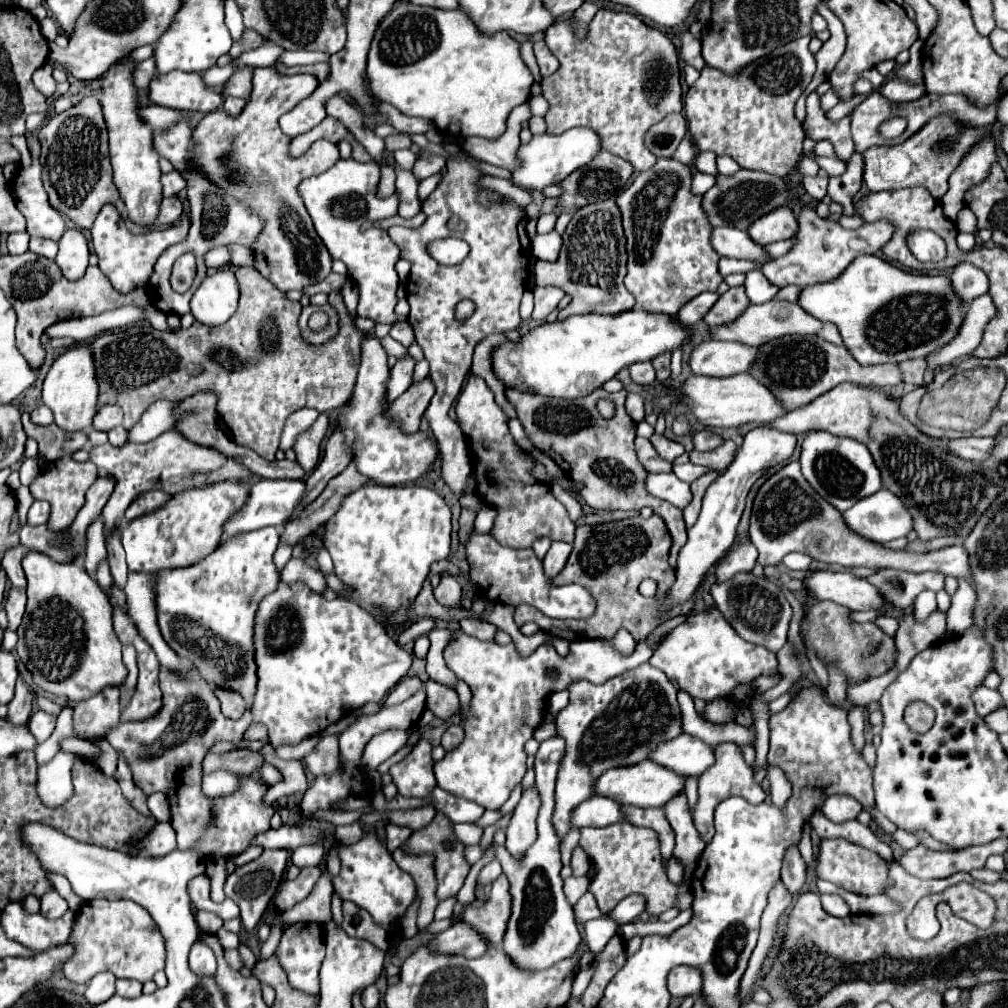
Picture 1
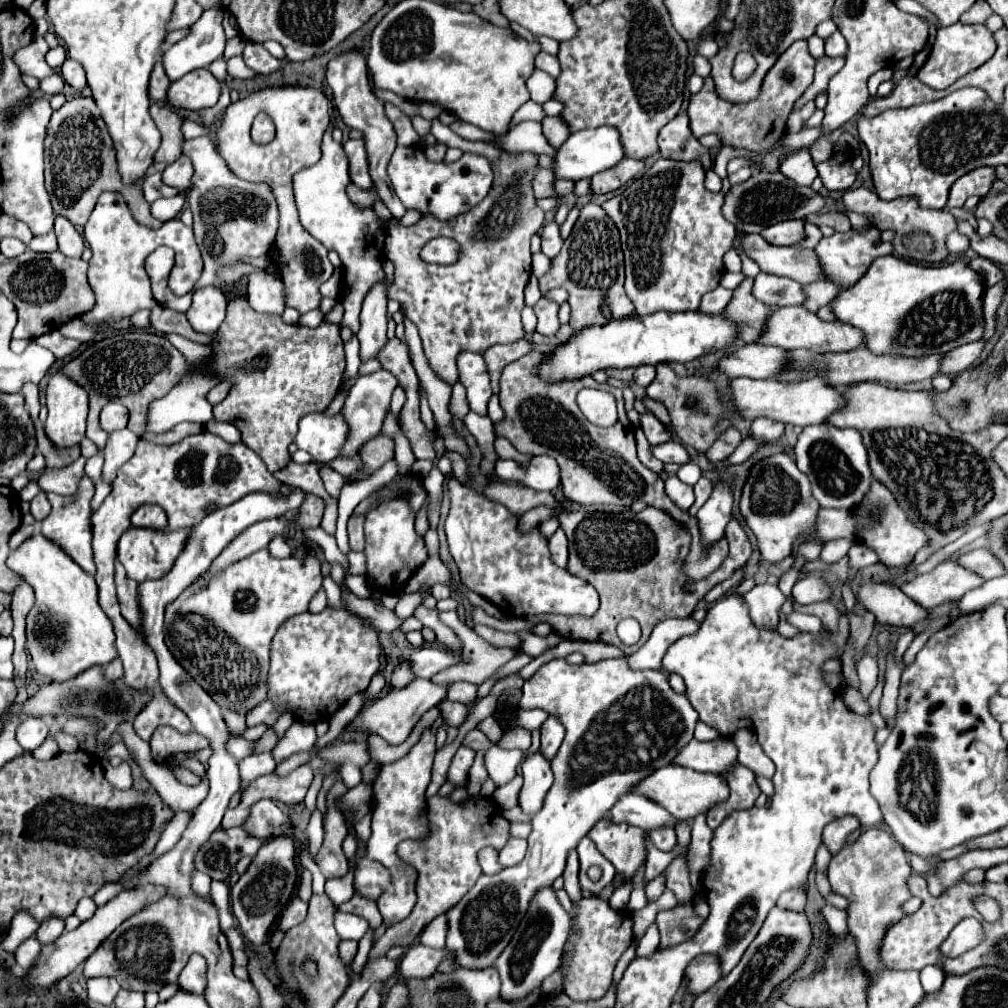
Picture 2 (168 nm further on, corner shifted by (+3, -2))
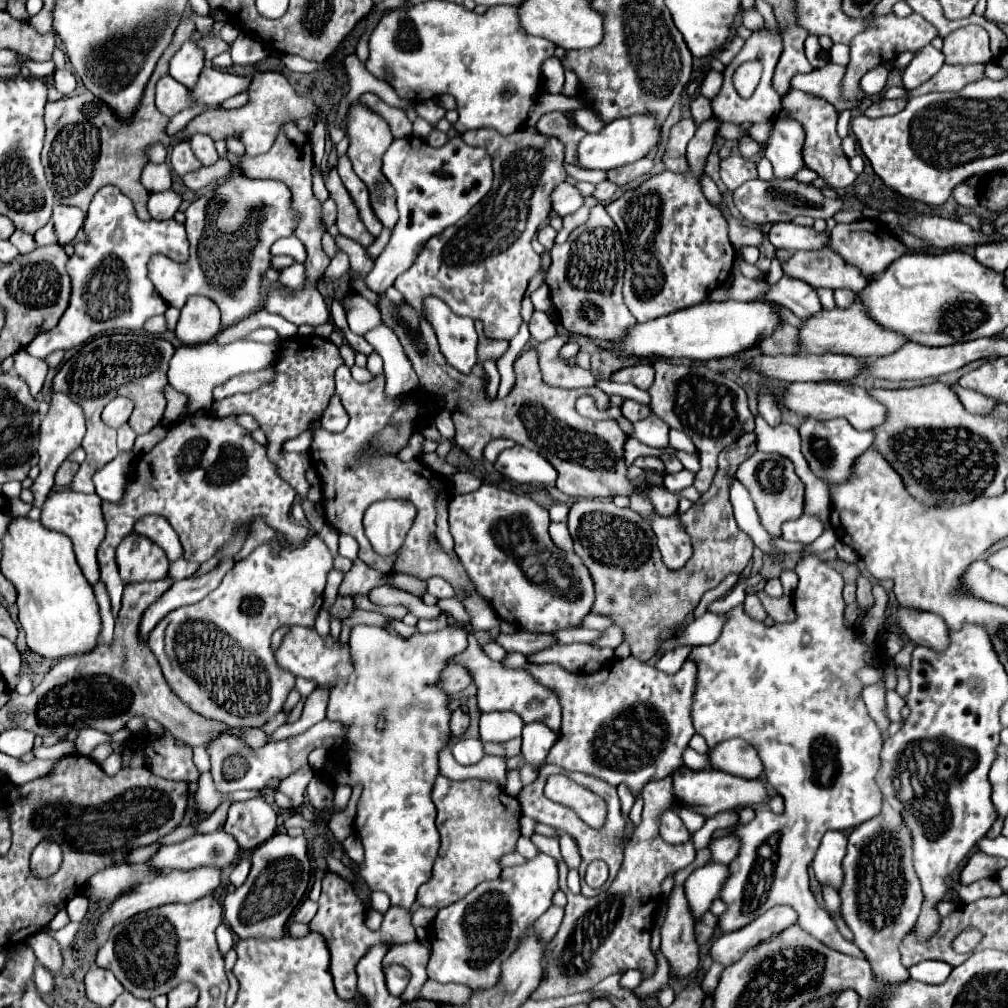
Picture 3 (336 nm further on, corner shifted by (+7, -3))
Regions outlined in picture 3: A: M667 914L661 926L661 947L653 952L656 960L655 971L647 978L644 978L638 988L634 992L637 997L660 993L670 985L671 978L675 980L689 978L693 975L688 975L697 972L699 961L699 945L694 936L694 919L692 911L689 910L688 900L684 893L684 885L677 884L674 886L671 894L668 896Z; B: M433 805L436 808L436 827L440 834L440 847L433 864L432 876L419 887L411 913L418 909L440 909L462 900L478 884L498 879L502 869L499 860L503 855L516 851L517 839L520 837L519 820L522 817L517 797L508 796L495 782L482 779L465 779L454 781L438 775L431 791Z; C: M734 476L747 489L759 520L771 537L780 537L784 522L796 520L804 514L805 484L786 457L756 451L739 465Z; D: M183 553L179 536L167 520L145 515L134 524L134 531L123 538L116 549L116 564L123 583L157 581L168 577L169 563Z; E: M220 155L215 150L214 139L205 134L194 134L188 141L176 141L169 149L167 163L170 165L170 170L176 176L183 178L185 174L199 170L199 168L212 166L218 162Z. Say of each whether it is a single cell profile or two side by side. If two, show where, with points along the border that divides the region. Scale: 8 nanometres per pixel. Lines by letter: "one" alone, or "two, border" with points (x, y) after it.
A: two, border (660, 949), (660, 952), (667, 960), (668, 973), (671, 977)
B: one
C: one
D: two, border (133, 531), (154, 541), (169, 561)
E: two, border (188, 141), (187, 143), (192, 153), (202, 166)

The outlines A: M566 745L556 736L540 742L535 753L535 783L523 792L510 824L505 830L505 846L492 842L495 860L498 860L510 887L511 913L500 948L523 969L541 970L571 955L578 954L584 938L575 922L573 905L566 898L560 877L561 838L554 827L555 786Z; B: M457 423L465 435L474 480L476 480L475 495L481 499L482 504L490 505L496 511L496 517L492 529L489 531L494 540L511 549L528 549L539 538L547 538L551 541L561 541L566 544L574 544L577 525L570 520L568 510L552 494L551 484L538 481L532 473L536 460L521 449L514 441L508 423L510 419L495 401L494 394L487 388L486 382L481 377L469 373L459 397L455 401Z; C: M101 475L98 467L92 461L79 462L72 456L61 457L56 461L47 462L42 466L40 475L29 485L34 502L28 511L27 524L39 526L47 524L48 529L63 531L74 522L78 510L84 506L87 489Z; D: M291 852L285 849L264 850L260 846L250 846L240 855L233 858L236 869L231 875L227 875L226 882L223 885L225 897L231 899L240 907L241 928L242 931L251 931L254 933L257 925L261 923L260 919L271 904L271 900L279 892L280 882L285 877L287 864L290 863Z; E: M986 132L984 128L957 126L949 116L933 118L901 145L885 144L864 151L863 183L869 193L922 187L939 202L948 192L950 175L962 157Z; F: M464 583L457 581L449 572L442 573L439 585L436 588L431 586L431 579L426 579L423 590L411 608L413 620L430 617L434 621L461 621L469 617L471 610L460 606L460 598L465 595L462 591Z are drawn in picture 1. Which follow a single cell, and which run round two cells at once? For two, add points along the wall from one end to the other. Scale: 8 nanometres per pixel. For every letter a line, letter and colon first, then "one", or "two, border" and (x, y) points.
A: two, border (533, 785), (540, 803), (535, 818), (535, 840), (520, 859), (511, 856), (505, 846)
B: one
C: two, border (35, 500), (45, 500), (49, 505), (50, 511), (47, 523)
D: two, border (265, 850), (256, 858), (236, 866)
E: one
F: two, border (433, 588), (433, 596), (442, 604), (447, 606), (459, 605)

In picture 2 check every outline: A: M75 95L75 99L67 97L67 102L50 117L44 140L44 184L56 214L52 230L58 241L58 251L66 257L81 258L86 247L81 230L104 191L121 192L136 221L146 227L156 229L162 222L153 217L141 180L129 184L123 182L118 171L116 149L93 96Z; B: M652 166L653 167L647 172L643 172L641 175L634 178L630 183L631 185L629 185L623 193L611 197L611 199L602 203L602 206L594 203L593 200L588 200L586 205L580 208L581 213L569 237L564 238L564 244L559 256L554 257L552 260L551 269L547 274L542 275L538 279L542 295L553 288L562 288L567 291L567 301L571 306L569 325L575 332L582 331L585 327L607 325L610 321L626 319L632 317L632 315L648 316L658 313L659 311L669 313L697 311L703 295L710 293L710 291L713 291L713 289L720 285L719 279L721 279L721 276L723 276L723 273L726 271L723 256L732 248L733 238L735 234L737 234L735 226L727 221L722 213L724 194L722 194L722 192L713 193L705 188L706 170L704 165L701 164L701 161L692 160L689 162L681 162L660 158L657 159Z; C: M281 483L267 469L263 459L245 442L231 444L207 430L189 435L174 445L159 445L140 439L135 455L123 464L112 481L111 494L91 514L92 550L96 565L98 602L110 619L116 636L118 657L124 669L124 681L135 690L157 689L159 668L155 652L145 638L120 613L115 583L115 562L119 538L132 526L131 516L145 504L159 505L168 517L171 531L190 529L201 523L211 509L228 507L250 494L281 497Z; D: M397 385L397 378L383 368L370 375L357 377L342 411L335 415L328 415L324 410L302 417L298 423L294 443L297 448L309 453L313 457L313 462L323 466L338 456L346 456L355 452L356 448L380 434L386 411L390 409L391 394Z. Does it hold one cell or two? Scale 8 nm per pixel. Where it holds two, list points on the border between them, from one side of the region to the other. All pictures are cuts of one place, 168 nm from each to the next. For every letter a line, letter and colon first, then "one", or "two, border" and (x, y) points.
A: two, border (56, 214), (58, 213), (67, 218), (80, 231)
B: two, border (602, 206), (602, 209), (612, 220), (619, 233), (625, 275), (623, 288), (636, 314)
C: one
D: two, border (342, 411), (341, 414), (348, 424), (349, 433), (345, 444), (339, 452), (340, 455)

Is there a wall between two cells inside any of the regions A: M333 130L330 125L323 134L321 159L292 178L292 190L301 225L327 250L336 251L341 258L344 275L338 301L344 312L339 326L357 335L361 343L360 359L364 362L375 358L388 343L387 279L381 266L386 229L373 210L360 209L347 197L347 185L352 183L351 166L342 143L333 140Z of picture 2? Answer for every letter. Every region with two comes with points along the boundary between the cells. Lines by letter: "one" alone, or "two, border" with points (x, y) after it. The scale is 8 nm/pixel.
A: two, border (384, 278), (379, 280), (364, 296), (356, 334)

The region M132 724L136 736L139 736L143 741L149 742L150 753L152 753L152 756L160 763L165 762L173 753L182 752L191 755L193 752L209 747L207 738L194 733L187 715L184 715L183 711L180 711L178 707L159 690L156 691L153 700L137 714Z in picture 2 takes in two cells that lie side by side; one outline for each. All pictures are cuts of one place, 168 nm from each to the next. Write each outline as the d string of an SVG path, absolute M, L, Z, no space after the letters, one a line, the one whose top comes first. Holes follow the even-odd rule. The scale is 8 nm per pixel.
M157 690L153 700L137 714L135 720L132 721L136 736L143 741L150 741L155 728L167 725L171 726L179 733L189 733L192 730L192 724L188 720L187 715L180 711L173 702Z
M162 725L155 728L149 742L150 753L162 763L173 753L182 752L192 754L193 752L207 749L208 739L198 735L191 730L189 733L179 733L177 729Z

